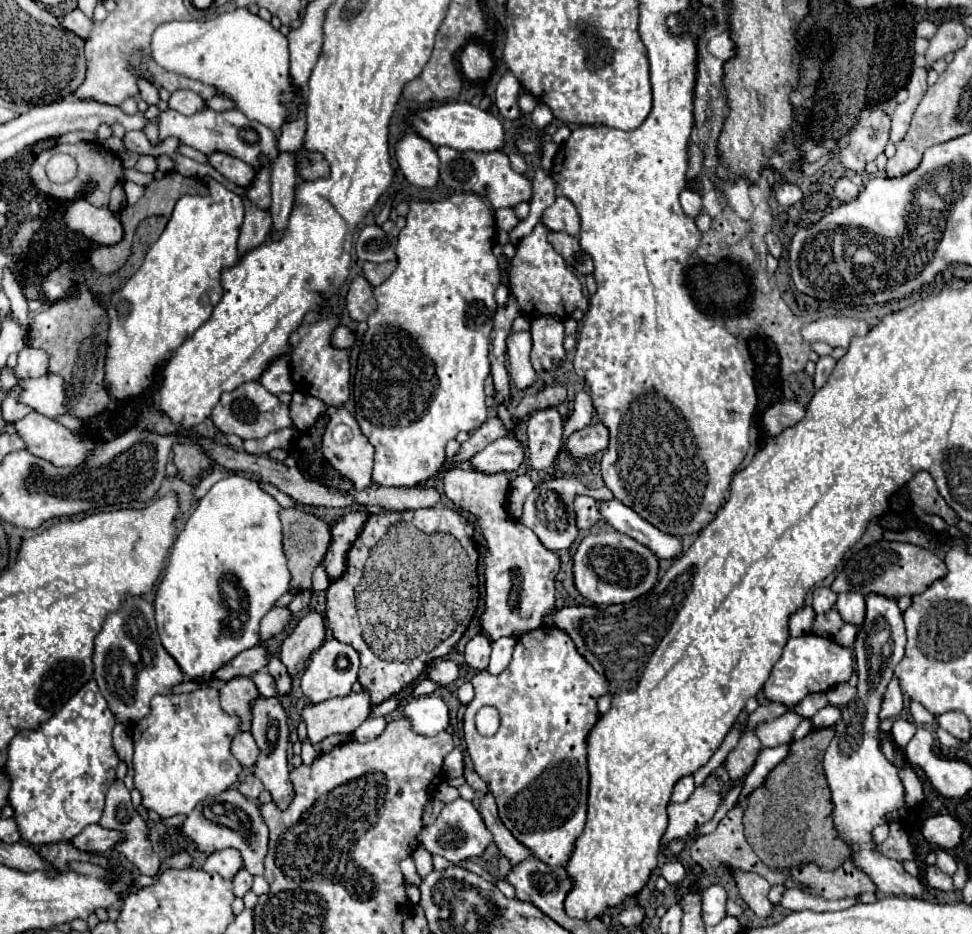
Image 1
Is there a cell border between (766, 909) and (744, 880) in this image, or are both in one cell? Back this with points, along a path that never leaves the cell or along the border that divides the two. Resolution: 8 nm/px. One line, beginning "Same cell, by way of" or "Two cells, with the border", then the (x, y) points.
Same cell, by way of (749, 897)

